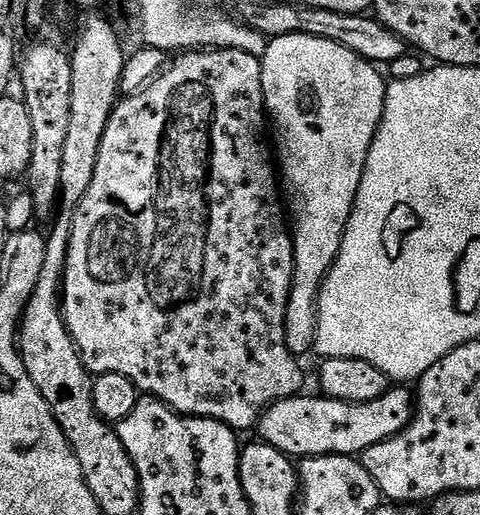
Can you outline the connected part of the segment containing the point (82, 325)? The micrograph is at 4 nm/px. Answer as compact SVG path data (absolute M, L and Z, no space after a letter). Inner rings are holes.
M219 48L216 50L190 50L178 55L177 60L168 65L157 77L146 86L142 92L134 92L118 99L111 118L107 122L107 130L103 134L103 142L99 146L99 162L95 162L95 178L91 178L91 187L87 194L83 194L83 202L79 202L77 211L73 214L73 229L71 230L71 242L69 253L65 263L65 278L63 281L63 299L61 312L65 315L65 325L69 336L75 342L79 354L85 363L85 369L94 377L103 374L123 374L123 378L131 378L138 393L153 396L161 400L169 408L174 408L182 416L202 416L223 422L228 428L244 434L248 428L256 429L262 414L269 405L285 400L288 396L298 395L302 391L301 383L305 376L301 373L298 357L287 350L287 338L285 337L285 319L287 318L287 302L291 298L291 286L293 285L293 238L290 225L287 223L287 208L283 203L283 192L279 187L279 172L275 167L275 152L271 147L270 137L267 135L267 113L265 111L265 99L263 98L263 82L261 81L261 61L256 56L240 52L234 48Z

